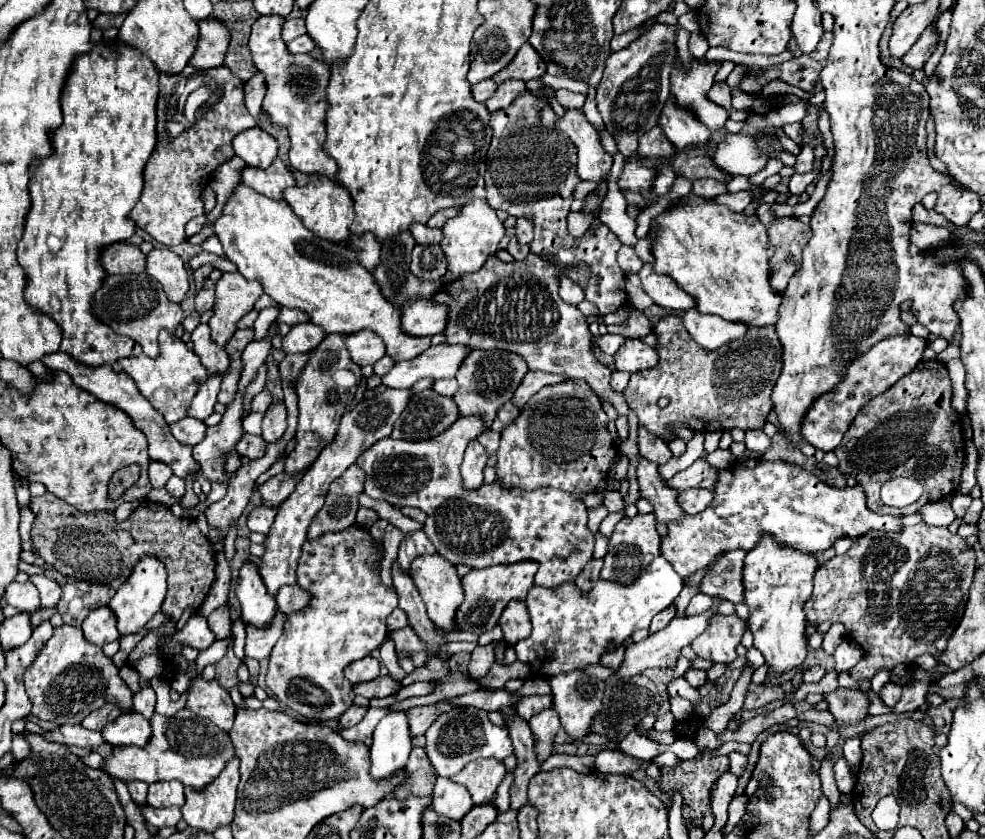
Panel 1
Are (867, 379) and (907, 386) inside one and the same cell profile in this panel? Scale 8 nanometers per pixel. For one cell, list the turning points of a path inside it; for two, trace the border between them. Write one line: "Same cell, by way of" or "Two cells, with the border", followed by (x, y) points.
Two cells, with the border (847, 430), (860, 412), (860, 409), (868, 401), (890, 389), (894, 383), (897, 383), (904, 375), (913, 371), (914, 367), (923, 360)

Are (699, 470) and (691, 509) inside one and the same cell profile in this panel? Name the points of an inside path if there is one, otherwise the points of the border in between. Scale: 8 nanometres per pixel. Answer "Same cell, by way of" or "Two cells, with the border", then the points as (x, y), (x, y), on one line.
Two cells, with the border (678, 493), (695, 488), (712, 490)

